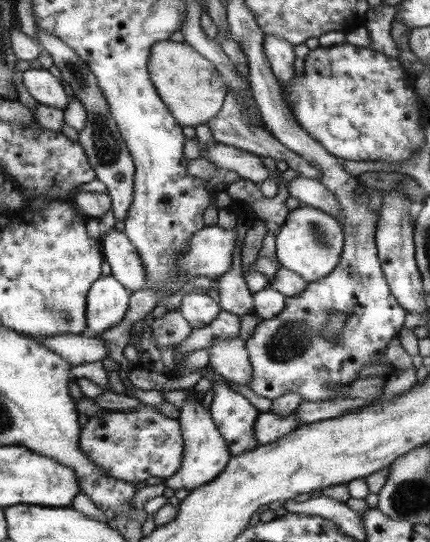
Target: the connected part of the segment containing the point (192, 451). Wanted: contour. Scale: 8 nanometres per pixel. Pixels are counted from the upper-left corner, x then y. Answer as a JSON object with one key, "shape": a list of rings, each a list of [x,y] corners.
{"shape":[[[194,389],[188,390],[188,397],[184,401],[184,406],[179,409],[179,423],[182,425],[185,451],[183,465],[171,478],[166,478],[164,483],[166,488],[172,490],[186,489],[192,492],[198,487],[208,485],[216,475],[222,473],[231,461],[230,447],[227,440],[223,438],[219,427],[212,419],[211,411],[202,406],[202,398]]]}

